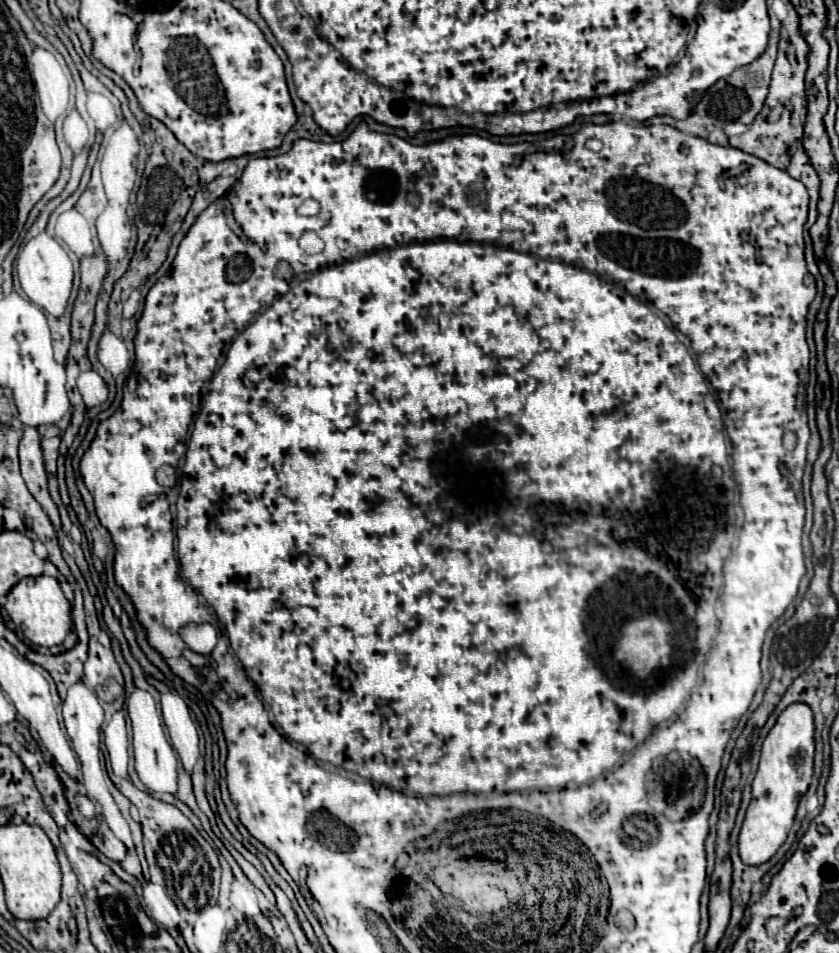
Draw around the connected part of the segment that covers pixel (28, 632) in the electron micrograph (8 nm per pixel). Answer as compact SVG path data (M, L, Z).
M39 575L39 577L29 577L19 581L7 595L5 609L15 623L17 629L25 633L25 637L41 647L55 647L61 645L69 633L69 601L65 599L59 583L55 577Z

